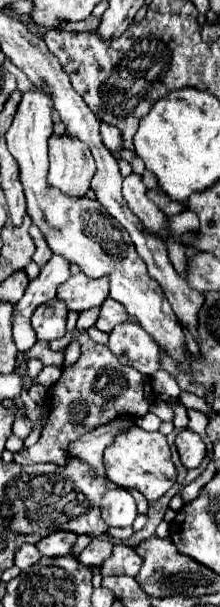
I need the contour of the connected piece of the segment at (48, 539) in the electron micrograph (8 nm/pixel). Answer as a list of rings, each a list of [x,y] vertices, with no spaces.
[[[53,532],[51,536],[45,536],[43,540],[39,540],[35,544],[35,548],[49,558],[57,558],[57,556],[65,556],[71,546],[75,544],[77,536],[73,536],[71,532]]]

